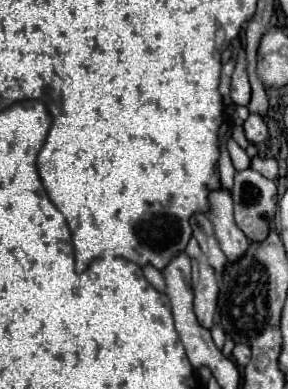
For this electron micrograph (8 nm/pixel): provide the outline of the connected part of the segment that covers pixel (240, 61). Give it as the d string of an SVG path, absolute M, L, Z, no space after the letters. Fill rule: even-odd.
M245 50L239 52L237 56L237 64L235 64L235 72L233 72L233 80L231 80L231 100L235 104L249 104L251 100L251 86L247 80L247 70L245 70L247 62L245 62Z

